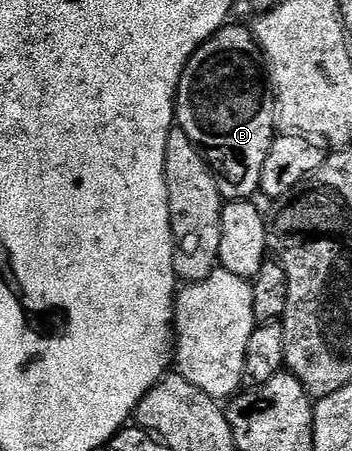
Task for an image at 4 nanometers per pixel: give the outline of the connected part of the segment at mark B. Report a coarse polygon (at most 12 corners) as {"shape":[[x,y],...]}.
{"shape":[[249,26],[198,46],[177,126],[222,198],[259,194],[276,138]]}

